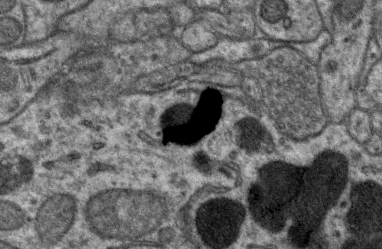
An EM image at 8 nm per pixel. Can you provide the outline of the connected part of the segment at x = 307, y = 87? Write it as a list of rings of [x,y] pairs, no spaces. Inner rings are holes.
[[[276,48],[260,58],[234,63],[211,60],[201,66],[238,71],[243,76],[255,78],[261,89],[262,103],[267,107],[270,116],[284,134],[296,140],[320,133],[329,123],[320,95],[318,69],[304,55],[292,48]]]

